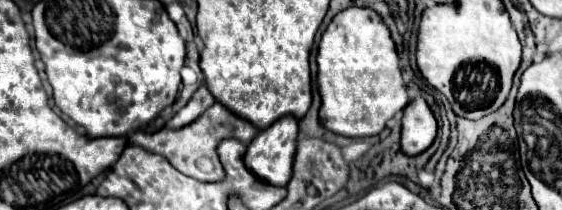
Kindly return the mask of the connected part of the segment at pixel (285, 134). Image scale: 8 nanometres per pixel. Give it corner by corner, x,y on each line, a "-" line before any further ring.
284,115
280,121
272,123
268,129
260,131
254,141
248,145
244,163
248,167
248,171
252,171
256,177
284,187
288,185
290,177
292,177
292,163
294,163
294,155
296,155
296,139
298,139
298,119
292,115

